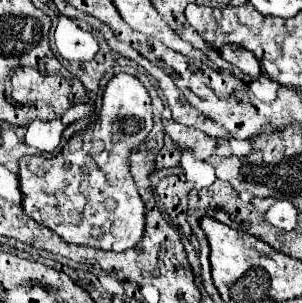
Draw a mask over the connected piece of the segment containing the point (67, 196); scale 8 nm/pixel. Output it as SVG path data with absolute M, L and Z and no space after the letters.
M117 74L113 80L109 80L105 88L103 106L97 118L93 120L93 126L73 134L61 148L61 152L53 158L23 156L19 160L19 182L21 182L19 190L23 194L21 202L23 212L35 222L41 222L43 226L57 232L69 244L93 246L113 252L123 252L127 248L133 248L135 244L141 242L145 234L145 202L141 200L133 176L129 172L131 164L129 154L133 152L133 148L145 142L151 128L153 128L151 98L145 86L131 74Z

